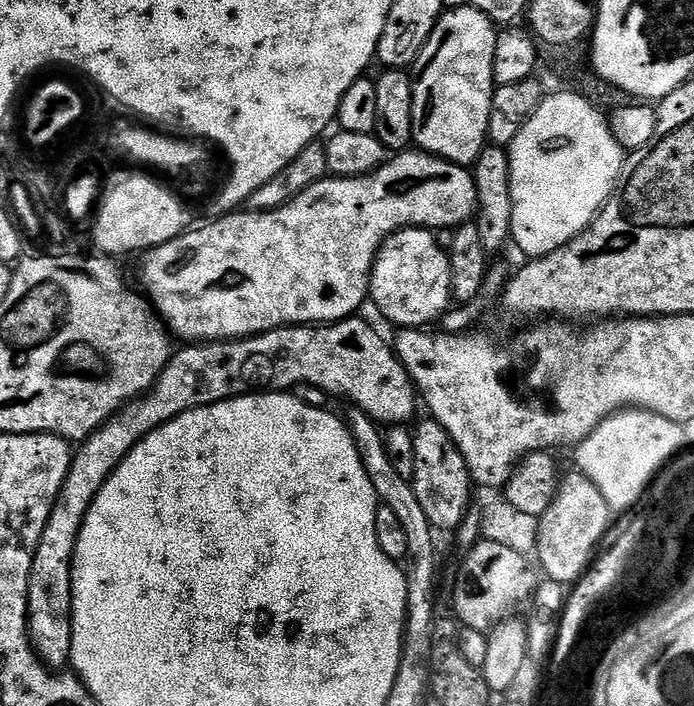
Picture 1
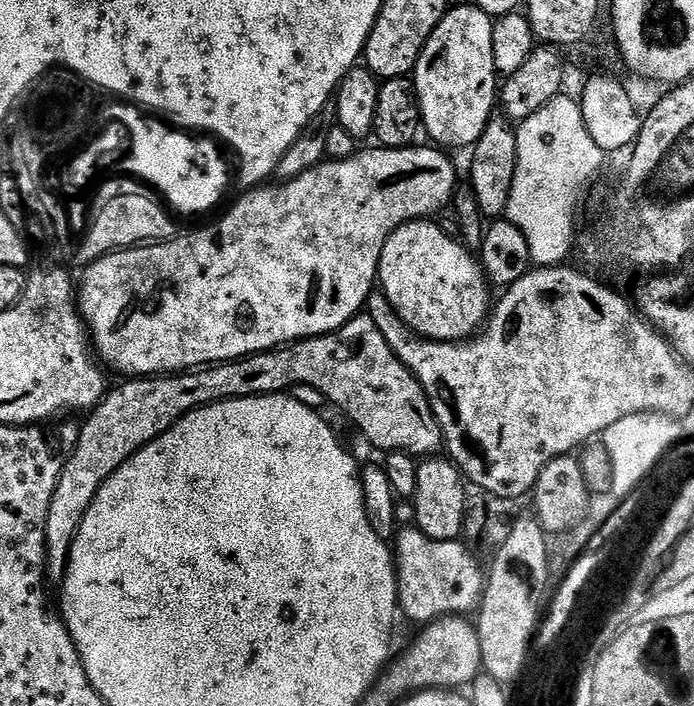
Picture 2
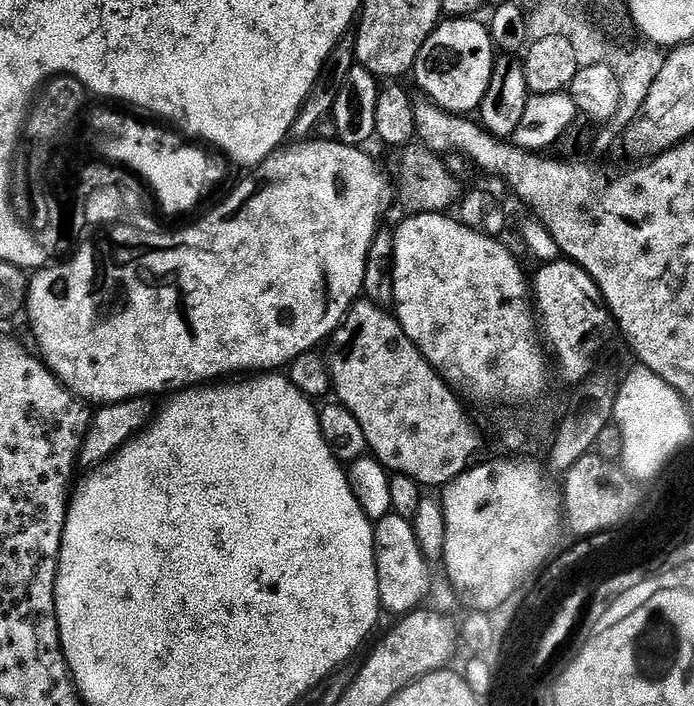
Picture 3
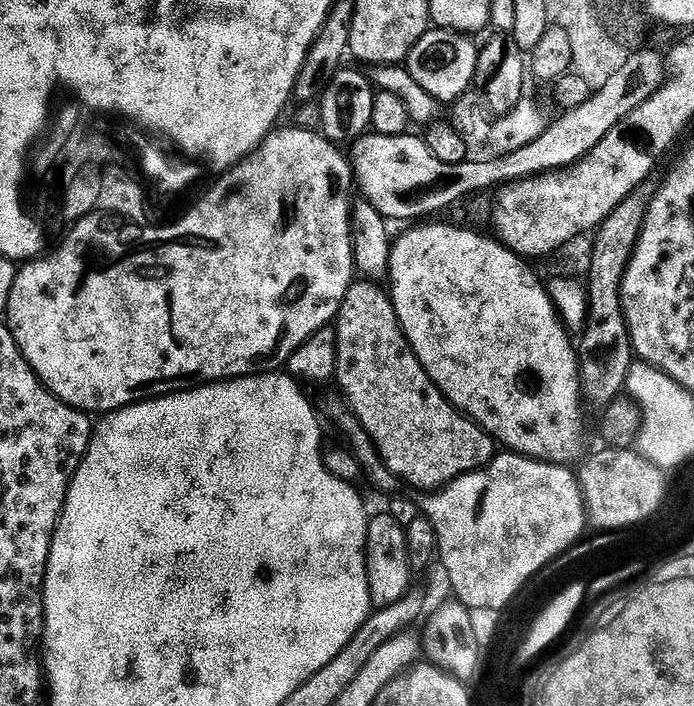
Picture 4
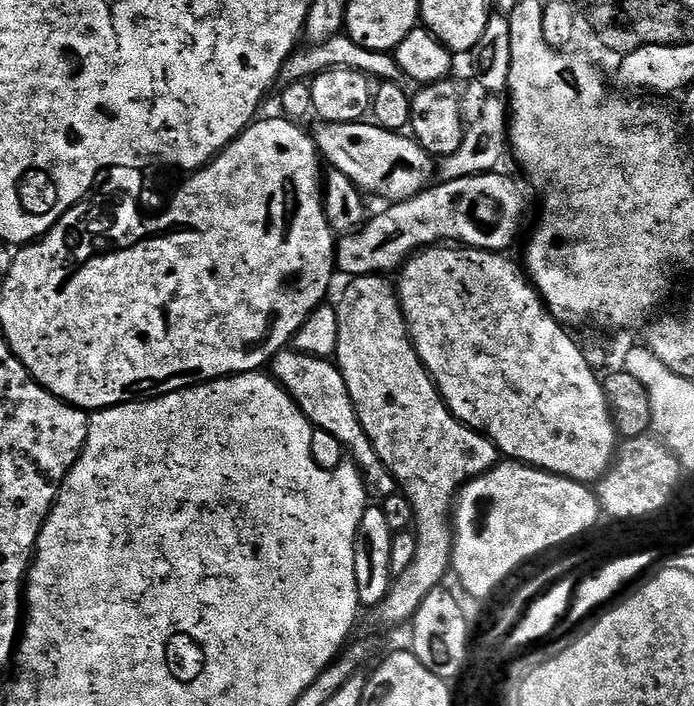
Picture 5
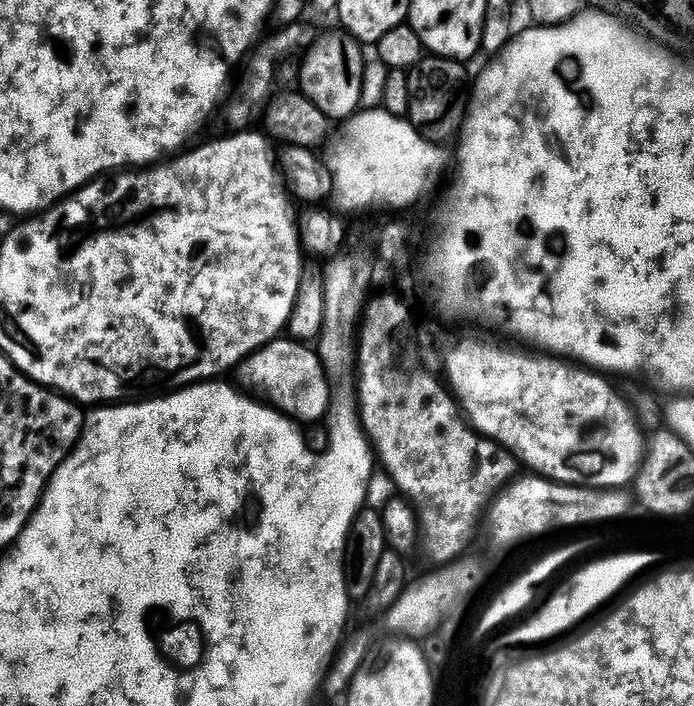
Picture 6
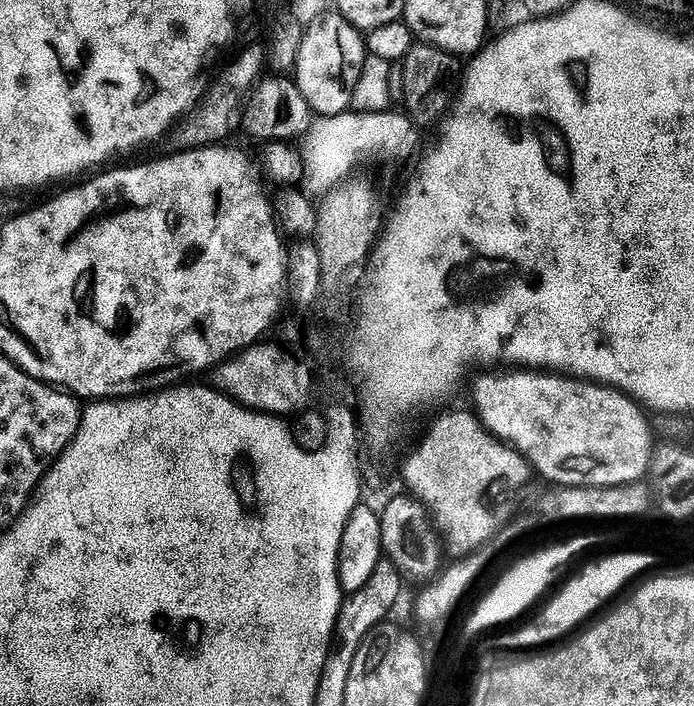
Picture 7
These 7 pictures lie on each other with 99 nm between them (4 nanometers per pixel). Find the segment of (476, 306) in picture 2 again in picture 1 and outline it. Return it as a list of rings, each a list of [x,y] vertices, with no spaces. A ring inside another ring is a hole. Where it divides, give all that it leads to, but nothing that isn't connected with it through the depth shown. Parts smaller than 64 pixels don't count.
[[[401,228],[400,231],[392,233],[384,241],[380,253],[376,255],[376,262],[372,265],[370,277],[370,300],[376,303],[376,308],[389,320],[400,328],[423,329],[424,324],[424,296],[432,300],[440,300],[450,292],[449,285],[449,257],[445,249],[436,245],[435,231],[427,228]]]

